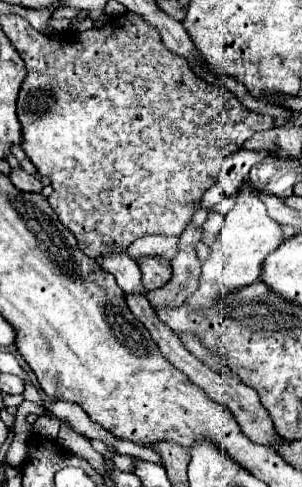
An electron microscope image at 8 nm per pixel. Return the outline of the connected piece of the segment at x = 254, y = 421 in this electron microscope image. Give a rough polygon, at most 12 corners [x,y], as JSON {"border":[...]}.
{"border":[[143,294],[129,310],[165,356],[213,400],[233,410],[251,442],[283,442],[253,388],[217,374],[157,318]]}

